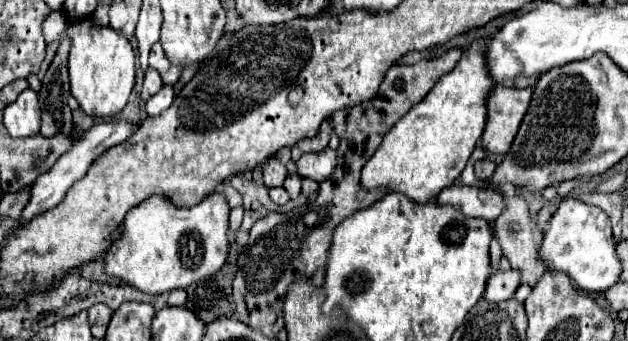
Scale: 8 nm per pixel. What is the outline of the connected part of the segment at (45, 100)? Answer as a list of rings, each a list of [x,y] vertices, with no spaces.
[[[68,37],[62,39],[60,49],[42,81],[40,91],[40,105],[42,105],[42,137],[54,137],[58,133],[72,135],[74,133],[74,121],[72,111],[68,107],[70,97],[70,83],[68,83],[68,49],[70,41]]]

